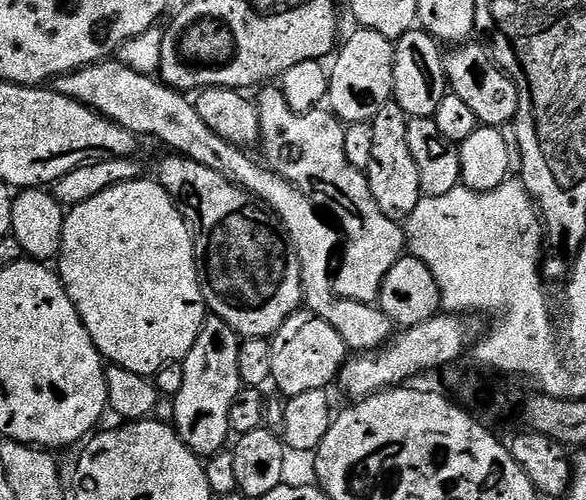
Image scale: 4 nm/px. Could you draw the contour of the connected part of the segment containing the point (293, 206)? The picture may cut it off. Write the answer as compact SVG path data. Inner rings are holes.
M115 58L100 60L87 68L78 68L76 72L69 72L66 76L56 76L53 88L65 98L73 98L98 112L111 123L120 124L125 130L134 132L136 137L152 136L155 140L164 140L171 147L168 149L172 153L188 156L190 160L201 162L201 166L209 166L213 174L221 174L221 178L237 185L244 193L266 205L283 221L287 237L295 246L295 253L301 262L301 286L306 311L321 318L321 322L329 322L329 326L333 326L333 330L341 334L345 346L352 353L376 351L391 339L391 319L378 306L353 302L335 292L335 281L332 273L327 273L327 267L336 263L337 253L341 248L340 229L334 223L331 225L323 221L324 213L298 186L284 176L278 176L266 163L258 159L255 161L250 156L250 151L230 144L209 129L201 120L194 103L184 93L167 87L155 76L129 70L129 66L120 64Z

